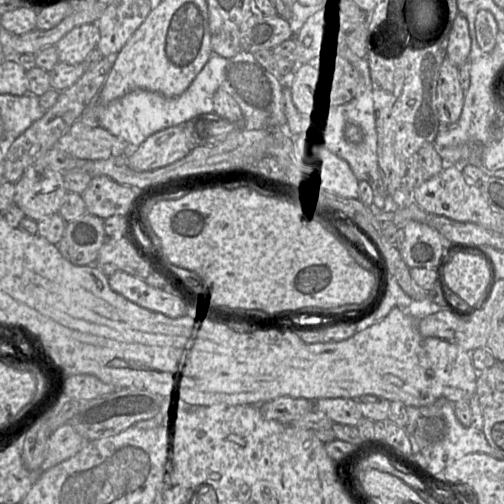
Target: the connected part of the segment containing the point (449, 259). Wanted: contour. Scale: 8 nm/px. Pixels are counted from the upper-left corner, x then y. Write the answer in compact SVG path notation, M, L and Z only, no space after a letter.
M454 244L445 253L437 270L444 292L457 295L469 305L478 303L484 297L494 279L492 267L484 255L470 248L454 247Z

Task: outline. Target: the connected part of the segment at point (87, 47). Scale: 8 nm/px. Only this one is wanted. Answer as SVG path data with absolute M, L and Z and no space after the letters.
M96 23L77 26L55 45L60 62L80 64L96 49L100 33Z

